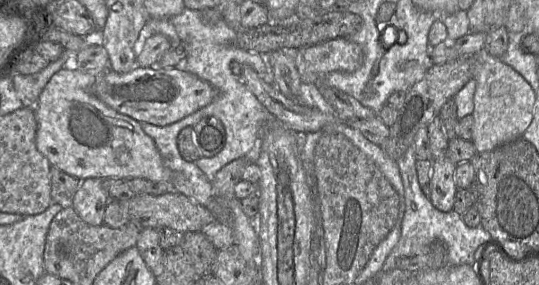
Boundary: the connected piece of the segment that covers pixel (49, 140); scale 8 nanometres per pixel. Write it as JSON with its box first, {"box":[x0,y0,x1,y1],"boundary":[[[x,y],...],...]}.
{"box":[33,68,187,186],"boundary":[[[63,68],[56,72],[33,106],[37,122],[36,147],[48,159],[51,166],[79,179],[116,178],[131,180],[143,178],[153,182],[168,182],[172,185],[187,186],[184,174],[166,167],[154,140],[140,126],[140,122],[110,108],[90,93],[96,76]]]}

